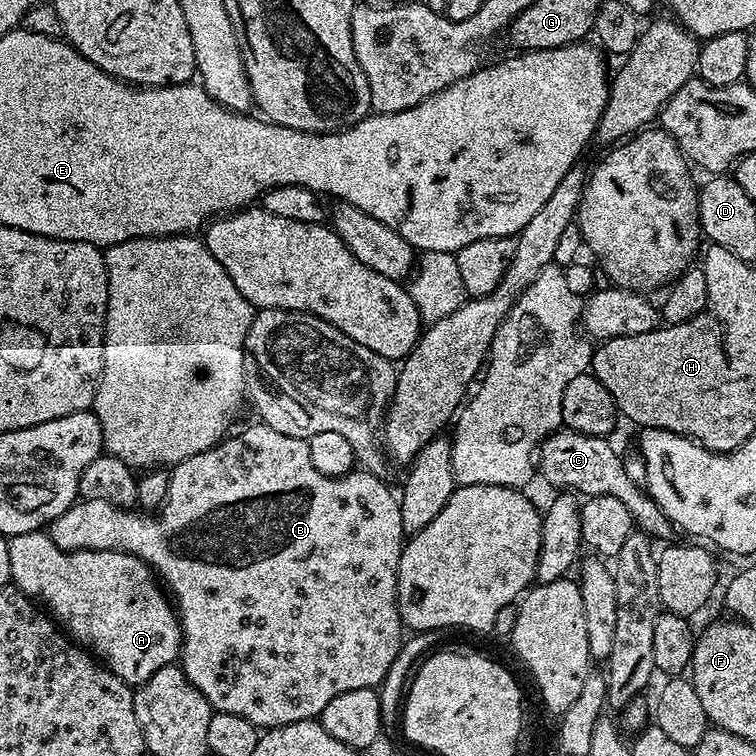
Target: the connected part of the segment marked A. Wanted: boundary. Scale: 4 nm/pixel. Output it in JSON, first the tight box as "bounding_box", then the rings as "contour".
{"bounding_box":[8,530,182,686],"contour":[[[44,530],[11,537],[8,549],[11,583],[25,596],[43,605],[57,625],[75,643],[91,652],[115,676],[122,678],[130,686],[139,686],[145,684],[154,674],[158,674],[162,666],[177,663],[182,652],[180,617],[176,615],[173,601],[162,587],[157,573],[145,560],[141,560],[139,556],[131,556],[128,552],[95,552],[85,548],[77,552],[67,552],[54,546]]]}

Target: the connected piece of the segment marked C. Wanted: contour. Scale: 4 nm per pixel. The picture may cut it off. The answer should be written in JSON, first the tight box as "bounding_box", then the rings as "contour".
{"bounding_box":[538,430,674,542],"contour":[[[567,430],[551,432],[538,446],[539,475],[541,472],[545,482],[553,484],[556,490],[567,490],[584,498],[590,496],[618,498],[626,505],[626,510],[630,510],[633,525],[639,531],[657,541],[664,540],[660,542],[671,541],[674,525],[668,521],[666,514],[662,514],[662,510],[641,485],[626,478],[621,453],[619,451],[616,453],[608,443],[609,441],[603,436],[587,436],[581,432]]]}

